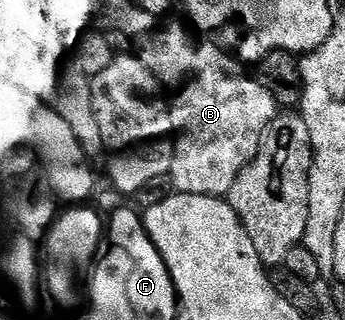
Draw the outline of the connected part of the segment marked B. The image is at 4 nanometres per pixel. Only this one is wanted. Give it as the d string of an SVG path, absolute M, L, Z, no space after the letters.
M209 37L202 39L194 39L194 87L178 87L178 83L170 83L165 90L172 96L172 114L174 117L174 125L176 128L176 142L174 144L174 160L168 172L168 179L174 182L173 190L183 195L216 195L219 197L229 196L230 190L236 185L236 181L246 167L250 166L255 159L258 158L263 150L264 143L262 138L275 126L276 120L280 115L280 104L272 93L268 93L268 89L264 89L264 85L258 83L257 78L253 74L250 75L246 71L247 68L233 54L227 53Z

